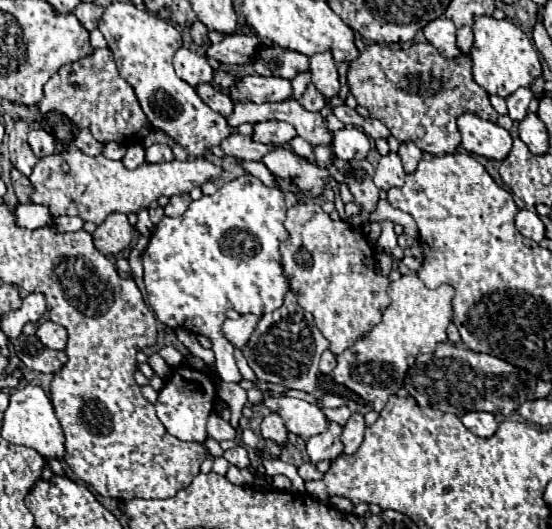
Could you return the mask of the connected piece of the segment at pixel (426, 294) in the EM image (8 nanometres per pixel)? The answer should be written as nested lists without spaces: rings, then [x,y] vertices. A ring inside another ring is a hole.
[[[407,274],[391,282],[387,294],[391,304],[381,310],[381,322],[357,338],[351,348],[341,352],[341,356],[337,356],[337,366],[331,372],[335,382],[347,384],[347,388],[353,392],[371,396],[369,400],[375,404],[377,414],[387,404],[387,398],[403,386],[403,378],[411,366],[411,360],[415,360],[417,354],[433,352],[439,342],[447,340],[445,330],[453,316],[453,288],[447,284],[429,290],[417,274]]]

